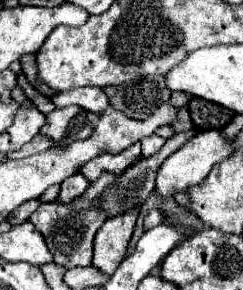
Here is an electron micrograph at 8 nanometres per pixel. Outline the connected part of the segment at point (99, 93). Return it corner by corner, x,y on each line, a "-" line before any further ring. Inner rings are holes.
86,86
86,88
74,88
70,92
62,92
62,94
56,94
52,98
52,102
56,106
70,106
70,104
76,104
84,110
90,110
94,114
102,114
104,110
110,108
110,100
108,96
104,94
102,88
96,88
96,86

